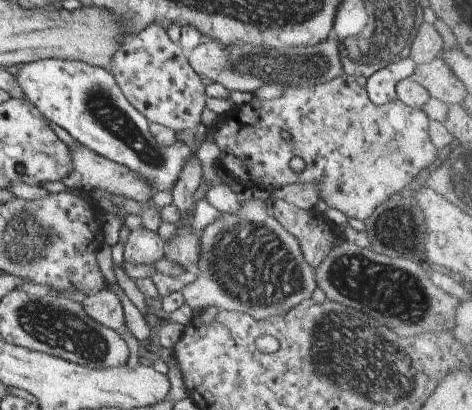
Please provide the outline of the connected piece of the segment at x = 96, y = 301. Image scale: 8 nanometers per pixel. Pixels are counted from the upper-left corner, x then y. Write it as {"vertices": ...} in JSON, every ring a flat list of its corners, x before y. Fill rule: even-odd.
{"vertices":[[100,289,80,300,84,312,98,324,119,332,124,326,122,307,118,298,108,289]]}

